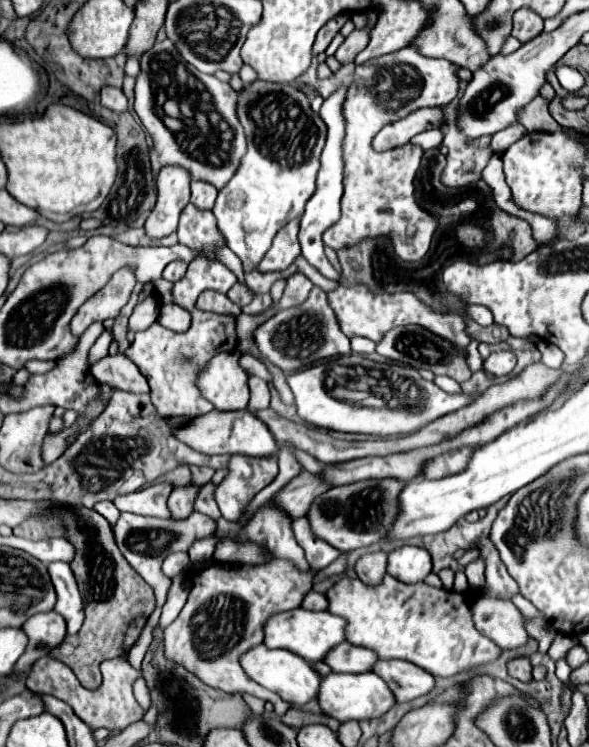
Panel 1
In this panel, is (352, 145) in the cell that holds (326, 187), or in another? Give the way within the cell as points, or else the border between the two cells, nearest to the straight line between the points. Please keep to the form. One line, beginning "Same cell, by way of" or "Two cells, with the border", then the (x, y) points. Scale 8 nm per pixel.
Two cells, with the border (329, 227), (332, 227), (342, 215), (340, 208), (340, 202), (344, 193), (342, 142), (345, 126), (343, 107)

